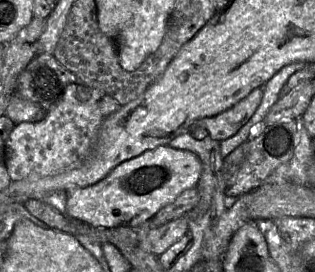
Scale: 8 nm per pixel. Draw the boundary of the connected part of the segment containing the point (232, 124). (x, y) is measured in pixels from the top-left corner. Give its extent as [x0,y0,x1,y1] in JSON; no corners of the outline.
[187,86,263,141]

